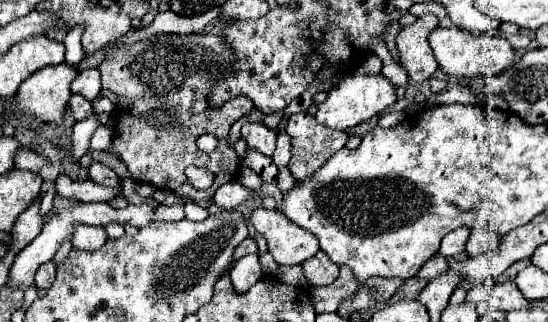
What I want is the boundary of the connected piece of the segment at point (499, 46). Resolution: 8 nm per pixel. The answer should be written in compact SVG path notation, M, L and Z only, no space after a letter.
M439 26L429 34L429 44L433 48L433 54L435 54L441 70L449 76L461 76L461 78L495 76L495 74L501 74L513 62L511 44L497 34L473 36L471 32L461 30L457 26L451 26L451 28L441 28Z

